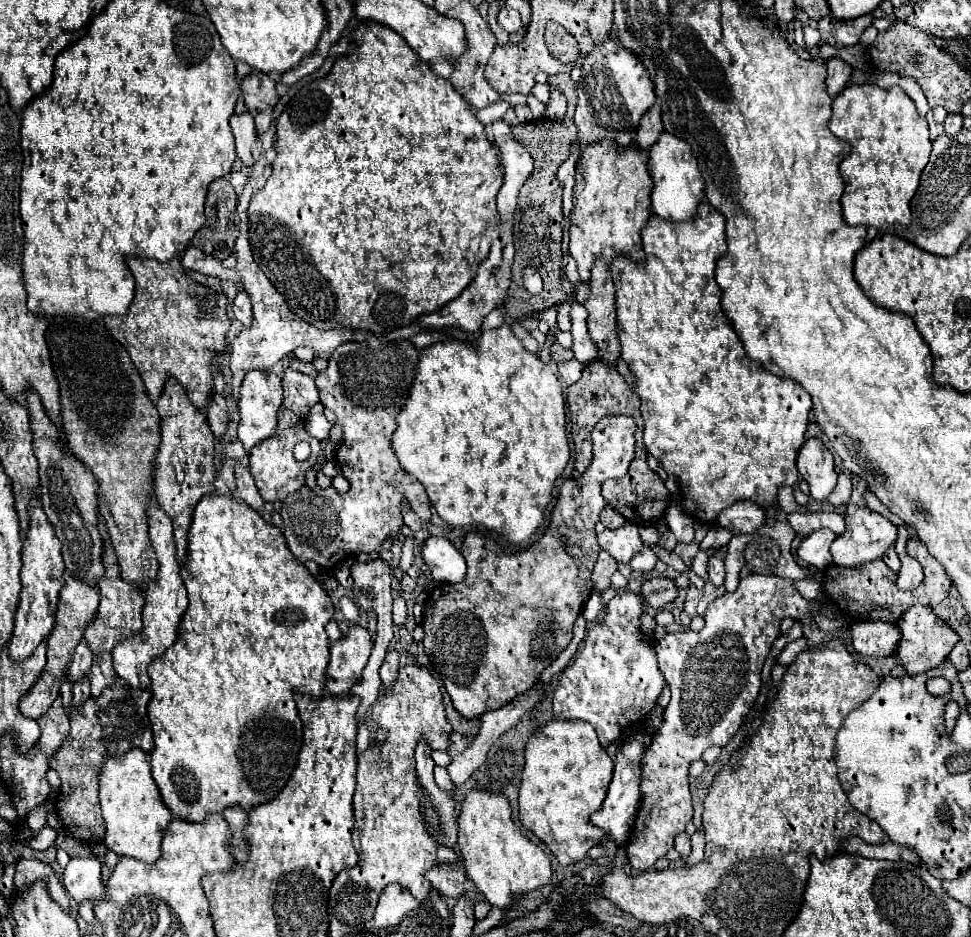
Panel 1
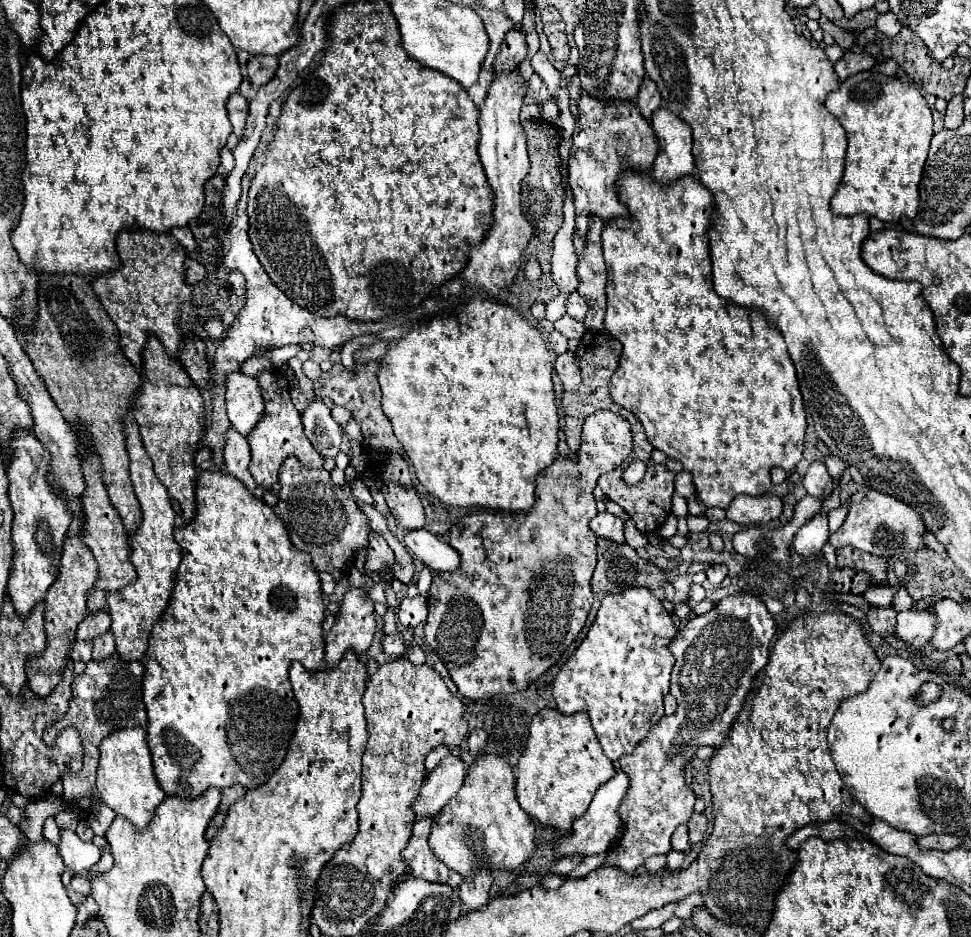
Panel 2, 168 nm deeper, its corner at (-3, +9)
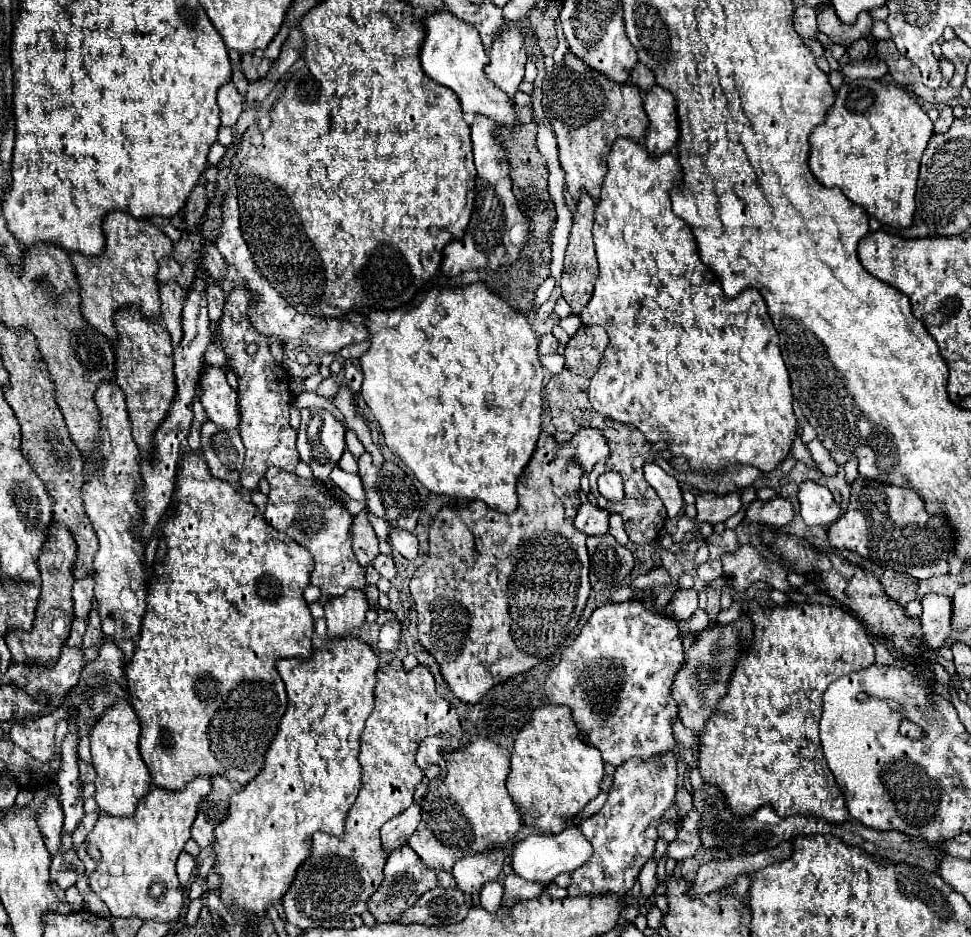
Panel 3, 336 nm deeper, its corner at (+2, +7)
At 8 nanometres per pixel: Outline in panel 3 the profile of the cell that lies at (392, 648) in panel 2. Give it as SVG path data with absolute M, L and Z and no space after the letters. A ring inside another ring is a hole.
M389 619L379 633L379 651L395 651L399 645L399 621L397 619Z

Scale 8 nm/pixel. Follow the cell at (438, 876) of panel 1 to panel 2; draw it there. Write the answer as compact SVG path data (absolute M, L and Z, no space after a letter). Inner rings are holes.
M416 819L414 827L412 827L412 837L402 853L404 863L408 865L408 873L406 879L410 877L418 877L418 879L426 879L430 883L448 883L452 887L458 887L460 883L452 883L454 873L440 863L430 847L428 847L428 835L430 835L430 827L432 827L434 819Z

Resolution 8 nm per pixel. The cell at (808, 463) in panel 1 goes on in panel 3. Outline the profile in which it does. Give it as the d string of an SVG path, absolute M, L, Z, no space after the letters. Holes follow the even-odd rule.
M815 481L799 485L801 517L807 525L831 525L839 517L839 505L833 501L831 491Z

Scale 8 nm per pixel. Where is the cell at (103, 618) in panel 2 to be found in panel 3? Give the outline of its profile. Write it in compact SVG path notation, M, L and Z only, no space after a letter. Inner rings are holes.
M93 577L77 579L73 583L73 605L75 605L75 619L87 621L89 611L93 609Z

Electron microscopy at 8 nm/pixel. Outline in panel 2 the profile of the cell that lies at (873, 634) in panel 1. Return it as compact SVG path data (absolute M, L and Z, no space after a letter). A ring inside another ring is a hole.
M900 611L896 633L902 637L910 647L922 649L930 643L932 633L936 629L936 619L930 611L914 613L914 611Z

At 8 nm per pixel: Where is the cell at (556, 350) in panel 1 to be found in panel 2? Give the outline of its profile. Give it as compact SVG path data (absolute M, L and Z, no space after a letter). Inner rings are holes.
M556 329L550 331L550 335L548 335L548 343L550 343L550 347L552 347L552 351L554 351L556 355L568 351L568 339L566 339L560 331L556 331Z

